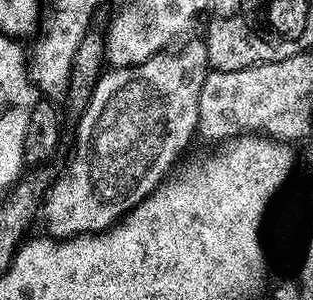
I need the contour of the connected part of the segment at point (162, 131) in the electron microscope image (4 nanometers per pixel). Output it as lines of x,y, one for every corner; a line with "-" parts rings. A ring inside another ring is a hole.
198,43
198,45
186,45
183,44
181,48
182,50
179,51
178,54
173,57
173,52
167,51
164,53
158,53
156,56
154,56
152,59
148,59
144,63
140,63
139,65
130,65
127,67
127,69
119,69
119,68
113,68
109,73
109,71
103,72
101,76
99,76
98,80
95,81
93,89
89,90
88,93
88,100
86,103
86,108
81,110
80,116
82,117
78,121
78,138
74,141
74,158
70,161
70,166
67,167
66,170
62,173
62,178
59,179
58,182
55,183
54,186
51,187
51,189
48,189
48,192
45,194
44,200
41,202
40,205
40,221
43,221
44,224
46,224
45,232
49,234
50,237
54,239
65,239
68,237
80,237
83,233
104,233
107,229
111,229
114,225
117,225
119,221
122,220
123,217
125,217
127,214
130,214
133,212
135,208
143,200
146,198
150,198
153,196
155,191
158,189
158,186
162,184
163,181
167,180
171,176
170,168
173,167
174,164
178,161
178,156
181,155
182,152
185,151
186,148
190,145
190,140
195,140
196,137
196,130
198,127
198,108
200,107
200,89
204,87
204,79
206,78
206,74
208,72
208,62
206,59
206,46
205,44

